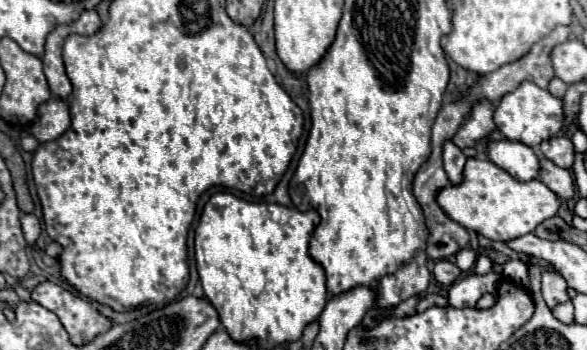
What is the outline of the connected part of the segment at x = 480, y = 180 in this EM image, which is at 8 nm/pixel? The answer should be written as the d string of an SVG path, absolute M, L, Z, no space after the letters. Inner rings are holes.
M479 158L467 160L463 180L457 186L441 188L437 192L437 202L451 220L485 238L497 238L499 242L532 233L537 224L555 216L559 210L557 194L551 192L541 180L519 182L491 160Z

